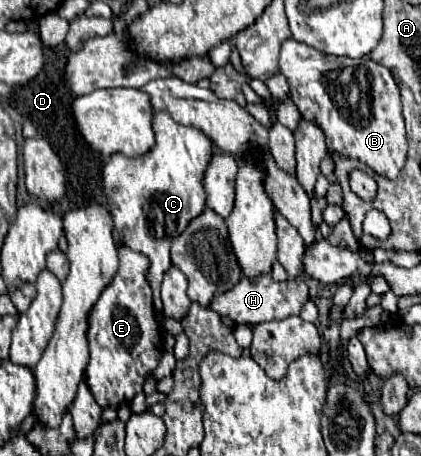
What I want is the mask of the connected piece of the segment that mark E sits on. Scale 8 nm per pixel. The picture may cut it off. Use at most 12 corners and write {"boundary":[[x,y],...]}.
{"boundary":[[146,255],[90,311],[86,383],[100,407],[134,399],[160,363]]}

